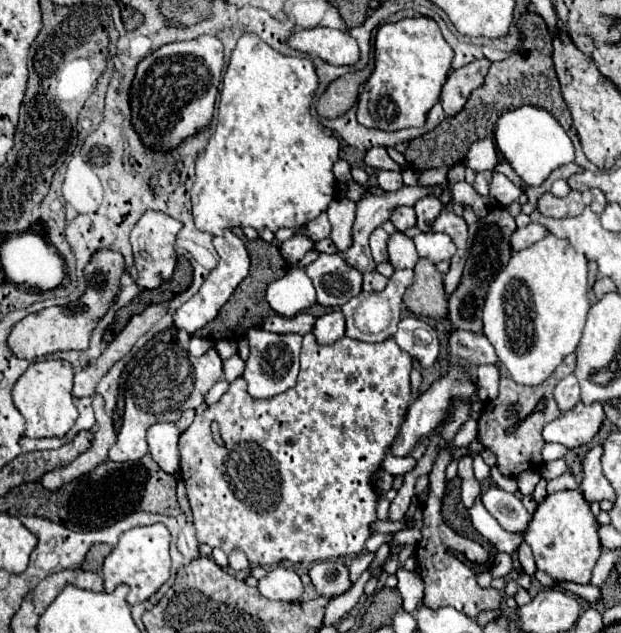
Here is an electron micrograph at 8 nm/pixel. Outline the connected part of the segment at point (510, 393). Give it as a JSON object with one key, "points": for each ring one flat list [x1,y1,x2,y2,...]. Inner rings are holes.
{"points":[[571,353,563,359,559,369,555,369,555,373,537,387,525,387,515,383,511,377,501,377,499,397,483,405,485,413,479,419,479,437,481,437,481,443,497,455,497,467,503,475,517,477,519,473,527,469,541,467,543,463,541,449,545,445,541,437,541,429,545,423,561,415,561,411,557,409,557,403,553,401,553,389,563,377,573,373,573,369,575,369,575,355]]}

